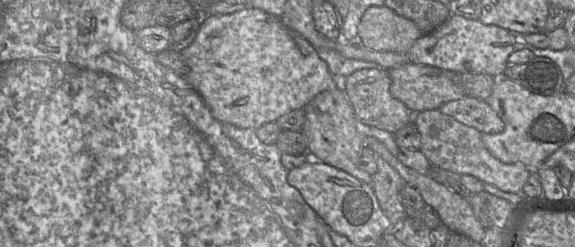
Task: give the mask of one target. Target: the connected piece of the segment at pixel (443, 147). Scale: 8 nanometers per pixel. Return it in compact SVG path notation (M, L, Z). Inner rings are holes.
M439 109L414 114L413 122L421 135L420 151L432 166L473 176L504 192L517 193L523 190L531 174L530 170L523 163L506 164L491 155L482 142L479 130L460 123Z

